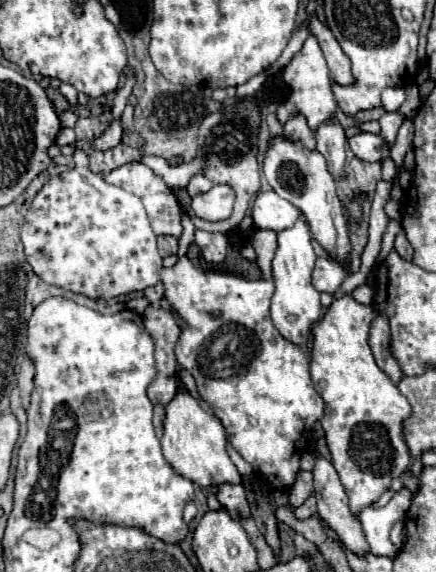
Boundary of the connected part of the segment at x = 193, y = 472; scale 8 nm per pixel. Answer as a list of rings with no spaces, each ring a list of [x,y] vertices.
[[[179,386],[173,402],[165,406],[163,428],[165,428],[165,434],[161,438],[163,456],[177,474],[183,474],[201,488],[215,488],[221,484],[241,484],[241,474],[237,472],[225,448],[225,430],[221,422],[215,416],[209,416],[183,386]]]

